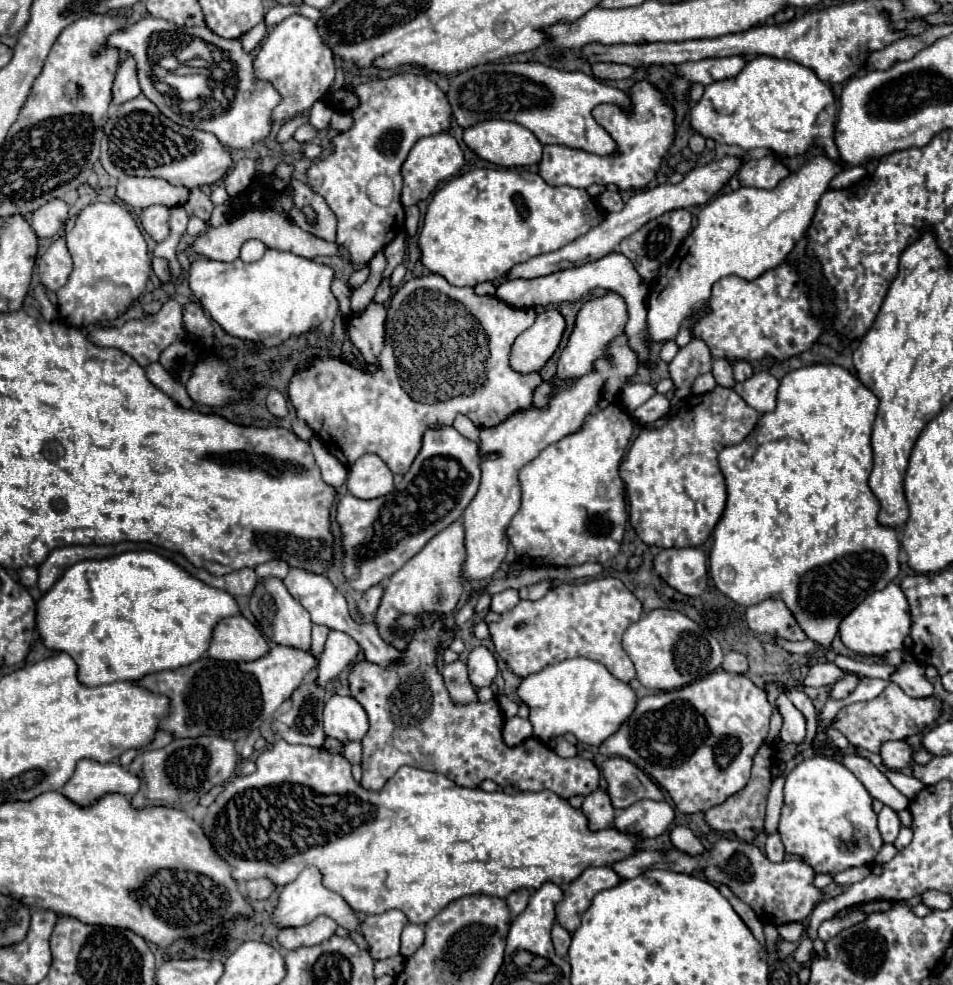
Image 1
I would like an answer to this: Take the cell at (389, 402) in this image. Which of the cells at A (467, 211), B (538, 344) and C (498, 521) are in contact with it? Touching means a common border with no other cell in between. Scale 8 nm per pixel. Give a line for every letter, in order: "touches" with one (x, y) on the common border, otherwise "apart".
A: touches (450, 282)
B: touches (510, 351)
C: touches (506, 418)

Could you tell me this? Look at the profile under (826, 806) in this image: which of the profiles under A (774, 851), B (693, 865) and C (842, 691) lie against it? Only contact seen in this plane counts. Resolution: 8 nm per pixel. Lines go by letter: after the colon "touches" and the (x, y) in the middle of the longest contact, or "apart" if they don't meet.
A: touches (782, 842)
B: touches (808, 864)
C: apart

